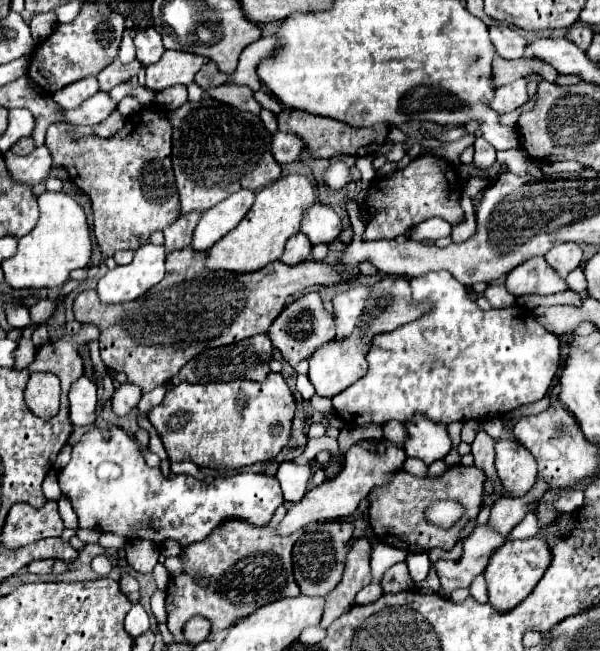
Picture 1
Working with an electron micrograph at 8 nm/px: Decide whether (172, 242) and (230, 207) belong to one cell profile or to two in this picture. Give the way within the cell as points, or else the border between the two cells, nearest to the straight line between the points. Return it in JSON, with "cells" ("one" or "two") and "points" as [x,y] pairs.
{"cells":"two","points":[[190,247],[193,232],[195,231],[195,228],[197,227],[199,220],[201,219],[201,213]]}

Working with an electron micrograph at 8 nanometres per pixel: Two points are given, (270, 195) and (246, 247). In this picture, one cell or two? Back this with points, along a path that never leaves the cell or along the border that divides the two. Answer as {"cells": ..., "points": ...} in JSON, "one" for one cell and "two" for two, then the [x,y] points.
{"cells":"one","points":[[271,225]]}

